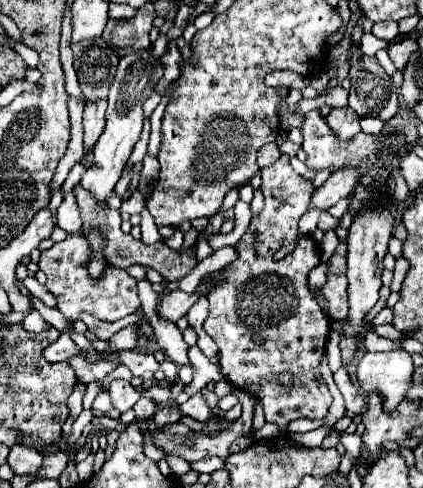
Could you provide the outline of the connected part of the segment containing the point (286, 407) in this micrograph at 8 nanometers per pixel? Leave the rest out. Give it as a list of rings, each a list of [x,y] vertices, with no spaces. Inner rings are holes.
[[[284,153],[280,155],[280,159],[276,159],[276,163],[272,163],[270,167],[264,167],[260,173],[262,173],[262,193],[266,201],[264,211],[252,217],[248,231],[234,245],[238,259],[226,265],[224,269],[208,275],[210,281],[214,281],[216,277],[222,277],[222,279],[220,283],[214,283],[214,287],[208,293],[210,313],[204,321],[204,329],[220,349],[222,375],[236,387],[248,391],[254,397],[260,397],[264,405],[266,421],[276,424],[281,432],[287,432],[288,423],[294,419],[300,419],[300,417],[324,419],[332,403],[332,395],[326,383],[320,379],[320,367],[318,367],[326,351],[330,321],[324,317],[322,309],[318,307],[318,303],[314,301],[314,297],[306,287],[306,277],[310,269],[314,269],[320,263],[318,243],[314,243],[310,235],[298,233],[298,219],[308,209],[316,187],[312,185],[310,179],[304,179],[292,169],[290,157]],[[288,245],[294,245],[294,251],[288,253],[284,259],[276,261],[274,253]],[[254,335],[262,335],[262,343],[254,343]],[[284,371],[290,371],[294,375],[294,387],[278,385],[278,375]]]

